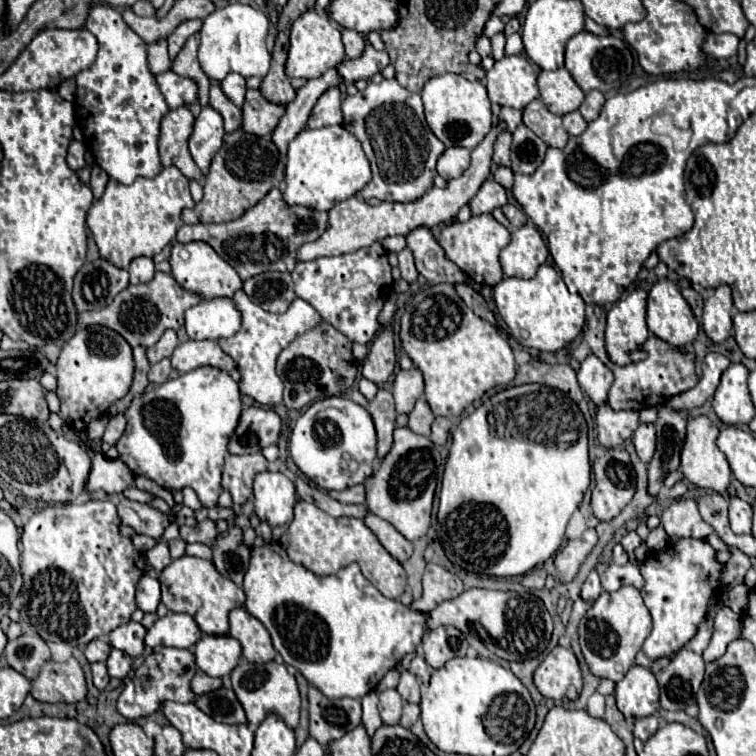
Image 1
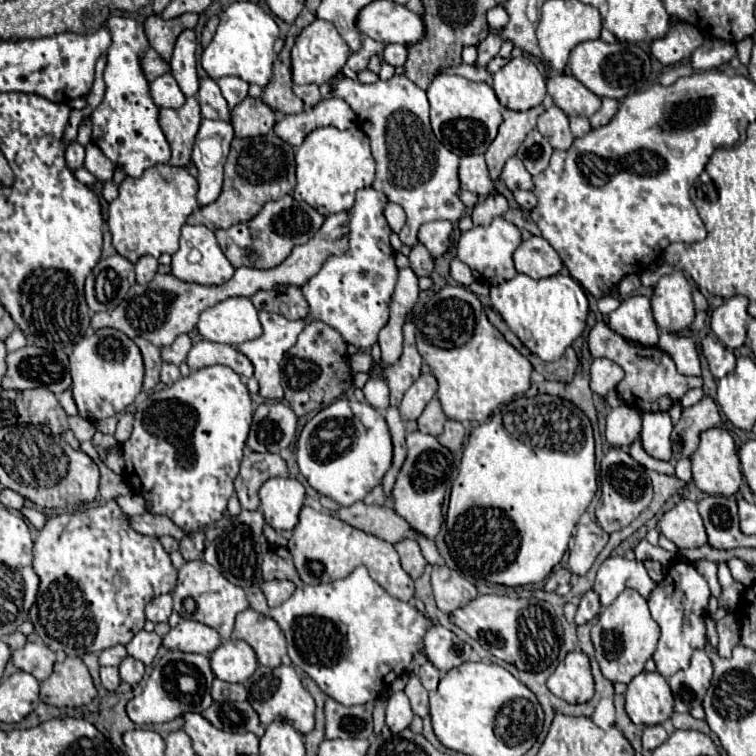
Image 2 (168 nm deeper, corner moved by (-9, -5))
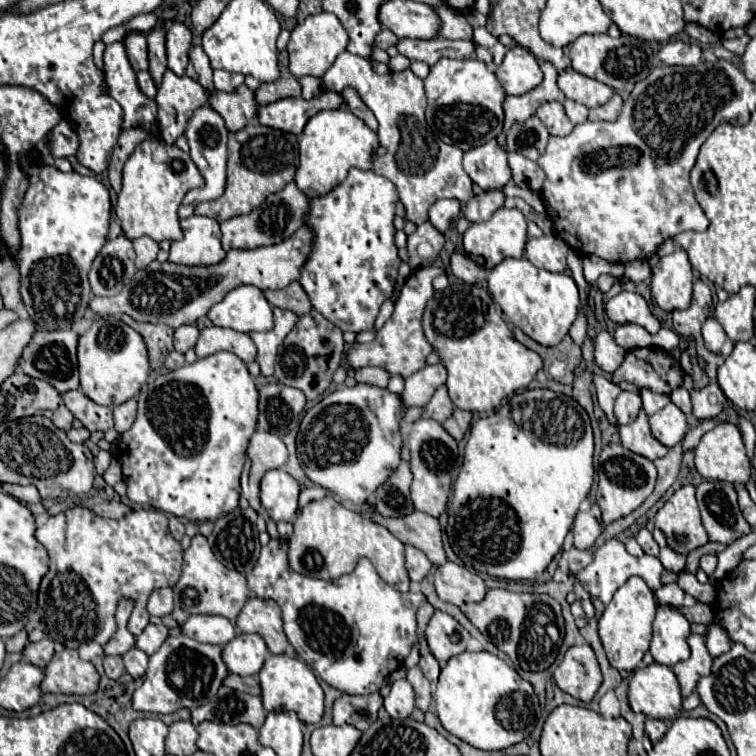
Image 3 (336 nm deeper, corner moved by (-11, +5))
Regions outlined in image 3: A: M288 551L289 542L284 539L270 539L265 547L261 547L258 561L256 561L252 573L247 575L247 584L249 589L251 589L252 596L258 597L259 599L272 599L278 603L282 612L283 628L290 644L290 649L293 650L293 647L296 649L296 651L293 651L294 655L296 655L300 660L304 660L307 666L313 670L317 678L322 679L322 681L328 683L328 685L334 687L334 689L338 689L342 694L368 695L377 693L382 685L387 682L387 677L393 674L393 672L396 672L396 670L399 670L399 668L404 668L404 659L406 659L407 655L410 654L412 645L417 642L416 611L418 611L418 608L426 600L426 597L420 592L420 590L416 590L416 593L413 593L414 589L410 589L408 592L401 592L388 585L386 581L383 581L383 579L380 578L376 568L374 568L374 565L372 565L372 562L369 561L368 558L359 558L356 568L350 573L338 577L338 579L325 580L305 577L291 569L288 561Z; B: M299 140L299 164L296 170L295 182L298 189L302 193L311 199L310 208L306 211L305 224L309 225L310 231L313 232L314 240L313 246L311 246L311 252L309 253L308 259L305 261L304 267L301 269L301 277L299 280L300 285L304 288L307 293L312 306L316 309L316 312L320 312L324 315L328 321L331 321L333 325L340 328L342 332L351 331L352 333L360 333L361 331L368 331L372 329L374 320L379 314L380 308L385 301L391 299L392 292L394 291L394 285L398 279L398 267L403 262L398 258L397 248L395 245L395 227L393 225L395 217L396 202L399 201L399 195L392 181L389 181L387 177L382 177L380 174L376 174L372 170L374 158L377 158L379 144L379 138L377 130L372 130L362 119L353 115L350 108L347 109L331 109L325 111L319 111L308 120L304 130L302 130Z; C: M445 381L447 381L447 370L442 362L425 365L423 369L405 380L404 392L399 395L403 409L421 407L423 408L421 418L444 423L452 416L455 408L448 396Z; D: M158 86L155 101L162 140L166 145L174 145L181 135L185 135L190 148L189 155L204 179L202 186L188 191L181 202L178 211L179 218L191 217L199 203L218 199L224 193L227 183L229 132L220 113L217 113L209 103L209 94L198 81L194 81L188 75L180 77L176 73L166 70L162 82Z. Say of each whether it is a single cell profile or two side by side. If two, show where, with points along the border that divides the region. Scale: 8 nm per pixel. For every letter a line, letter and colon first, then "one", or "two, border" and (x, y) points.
A: one
B: two, border (371, 169), (352, 167), (334, 188), (322, 196), (315, 196), (311, 199)
C: two, border (444, 385), (442, 384), (431, 395), (423, 408)
D: two, border (208, 103), (198, 108), (191, 115), (184, 129), (185, 134)

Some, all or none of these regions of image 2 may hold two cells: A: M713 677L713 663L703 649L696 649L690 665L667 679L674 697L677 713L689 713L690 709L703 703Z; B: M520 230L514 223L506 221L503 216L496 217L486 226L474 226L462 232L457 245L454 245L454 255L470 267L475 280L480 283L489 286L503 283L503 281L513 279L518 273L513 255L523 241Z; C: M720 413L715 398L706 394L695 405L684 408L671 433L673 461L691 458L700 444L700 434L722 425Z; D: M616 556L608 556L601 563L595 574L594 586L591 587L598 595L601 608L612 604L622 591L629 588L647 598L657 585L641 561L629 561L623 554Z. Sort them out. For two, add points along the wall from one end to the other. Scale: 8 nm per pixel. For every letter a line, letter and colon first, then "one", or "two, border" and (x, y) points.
A: one
B: one
C: one
D: one

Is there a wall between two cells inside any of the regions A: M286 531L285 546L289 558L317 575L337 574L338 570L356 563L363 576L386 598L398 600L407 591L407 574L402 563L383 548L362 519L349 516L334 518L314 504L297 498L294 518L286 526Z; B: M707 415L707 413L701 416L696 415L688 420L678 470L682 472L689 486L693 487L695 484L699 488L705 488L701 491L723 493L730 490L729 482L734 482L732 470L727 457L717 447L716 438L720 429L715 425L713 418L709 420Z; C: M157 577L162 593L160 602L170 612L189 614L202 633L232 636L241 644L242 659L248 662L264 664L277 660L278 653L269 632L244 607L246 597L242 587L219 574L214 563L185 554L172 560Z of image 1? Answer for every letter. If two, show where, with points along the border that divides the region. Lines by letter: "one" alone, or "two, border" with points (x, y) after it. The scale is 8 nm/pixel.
A: one
B: one
C: two, border (243, 607), (235, 607), (228, 614), (228, 633)

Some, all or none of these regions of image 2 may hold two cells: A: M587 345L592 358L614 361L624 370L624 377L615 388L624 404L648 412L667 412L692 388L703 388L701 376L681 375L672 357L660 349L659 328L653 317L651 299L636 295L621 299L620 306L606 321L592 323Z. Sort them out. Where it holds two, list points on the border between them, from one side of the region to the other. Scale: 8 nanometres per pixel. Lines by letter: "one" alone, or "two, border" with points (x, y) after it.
A: two, border (606, 321), (616, 333), (627, 339), (648, 346), (657, 346)

